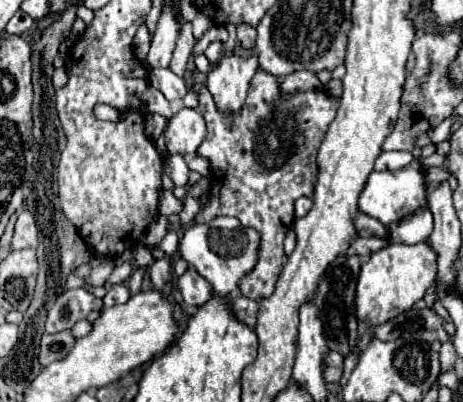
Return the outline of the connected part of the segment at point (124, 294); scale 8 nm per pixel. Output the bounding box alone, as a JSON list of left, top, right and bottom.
[104,283,130,307]

